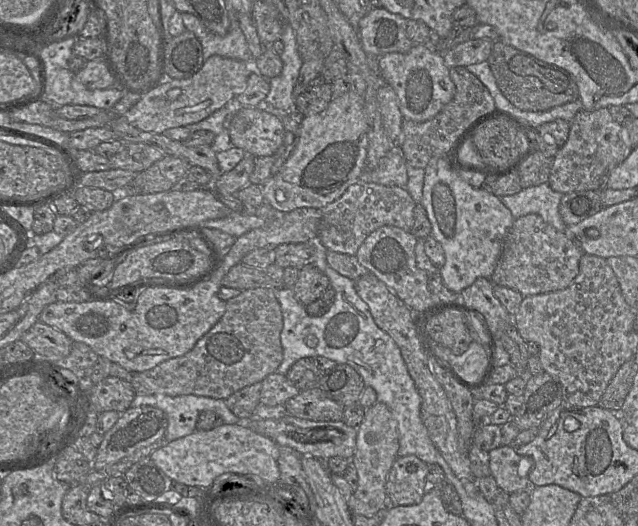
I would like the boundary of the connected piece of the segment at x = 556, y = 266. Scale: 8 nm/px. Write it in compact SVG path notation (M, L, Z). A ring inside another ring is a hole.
M527 214L513 221L502 253L490 277L494 285L518 291L524 297L563 290L579 273L582 250L538 214Z

